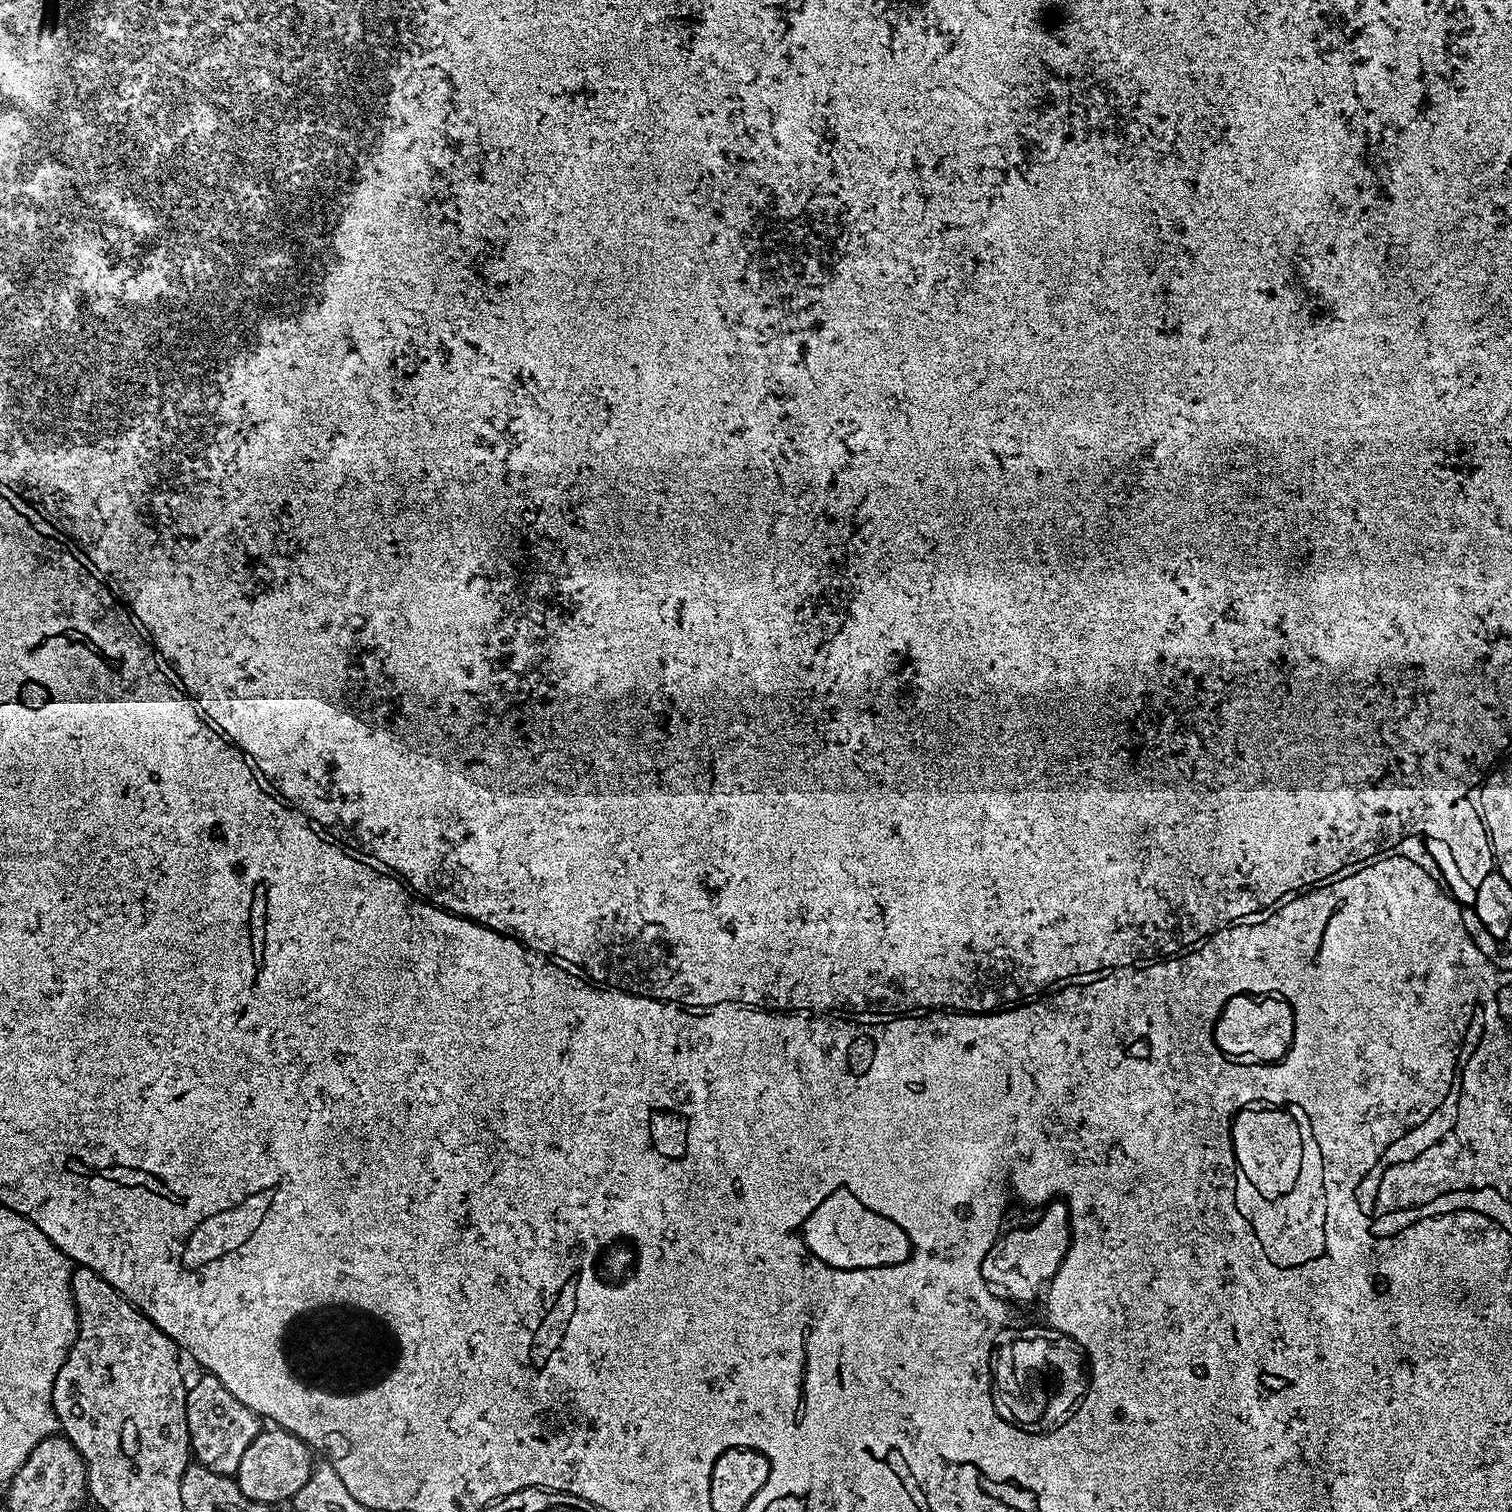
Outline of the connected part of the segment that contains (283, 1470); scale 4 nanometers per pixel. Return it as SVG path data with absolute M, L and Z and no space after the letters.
M279 1426L262 1430L250 1442L246 1454L242 1454L242 1463L235 1474L236 1485L254 1502L262 1502L279 1506L280 1503L291 1501L292 1497L306 1486L312 1476L314 1453L303 1440L299 1440L292 1432L286 1432Z

